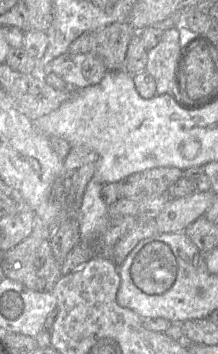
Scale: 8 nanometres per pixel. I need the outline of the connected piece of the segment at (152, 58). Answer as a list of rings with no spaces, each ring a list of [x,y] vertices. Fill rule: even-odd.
[[[170,28],[164,31],[160,42],[148,50],[145,71],[156,81],[156,95],[169,94],[175,99],[174,72],[181,48],[179,29]]]

